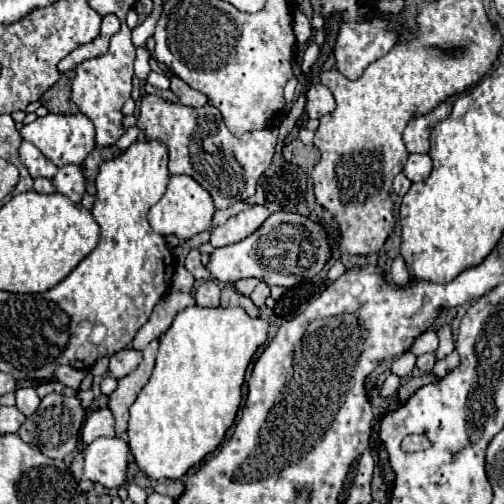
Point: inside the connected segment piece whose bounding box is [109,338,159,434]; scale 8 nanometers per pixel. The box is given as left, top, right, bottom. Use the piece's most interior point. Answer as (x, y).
(120, 401)

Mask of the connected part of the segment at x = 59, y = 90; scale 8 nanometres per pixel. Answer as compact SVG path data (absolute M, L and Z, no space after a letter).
M61 74L59 82L55 82L43 96L41 104L53 112L53 114L75 114L77 108L71 100L71 76L73 74Z

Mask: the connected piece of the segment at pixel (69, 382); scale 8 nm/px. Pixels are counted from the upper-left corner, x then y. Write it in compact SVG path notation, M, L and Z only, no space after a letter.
M59 366L55 376L57 376L57 380L59 380L61 384L65 384L65 386L69 386L69 388L73 388L73 390L79 390L85 374L87 374L85 370L77 370L77 368L73 368L73 366Z

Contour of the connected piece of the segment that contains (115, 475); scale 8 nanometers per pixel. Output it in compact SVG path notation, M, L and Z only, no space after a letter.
M97 438L87 444L71 462L77 480L99 482L107 488L119 488L125 482L129 446L121 438Z

